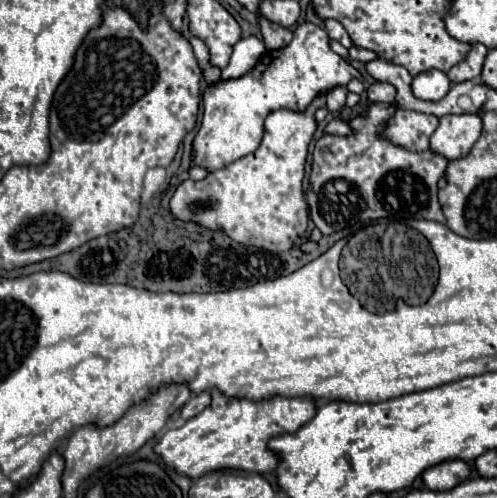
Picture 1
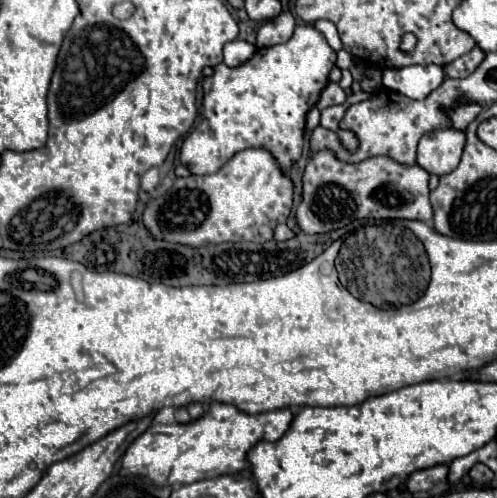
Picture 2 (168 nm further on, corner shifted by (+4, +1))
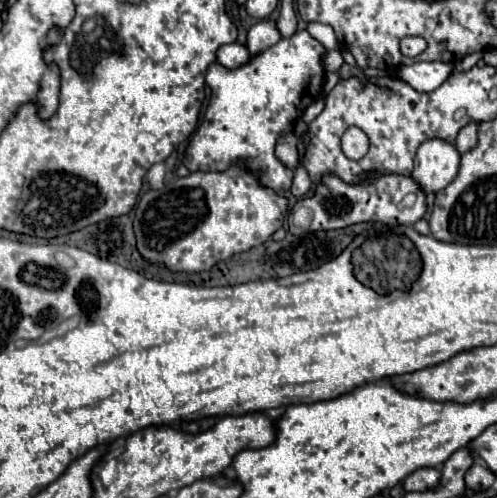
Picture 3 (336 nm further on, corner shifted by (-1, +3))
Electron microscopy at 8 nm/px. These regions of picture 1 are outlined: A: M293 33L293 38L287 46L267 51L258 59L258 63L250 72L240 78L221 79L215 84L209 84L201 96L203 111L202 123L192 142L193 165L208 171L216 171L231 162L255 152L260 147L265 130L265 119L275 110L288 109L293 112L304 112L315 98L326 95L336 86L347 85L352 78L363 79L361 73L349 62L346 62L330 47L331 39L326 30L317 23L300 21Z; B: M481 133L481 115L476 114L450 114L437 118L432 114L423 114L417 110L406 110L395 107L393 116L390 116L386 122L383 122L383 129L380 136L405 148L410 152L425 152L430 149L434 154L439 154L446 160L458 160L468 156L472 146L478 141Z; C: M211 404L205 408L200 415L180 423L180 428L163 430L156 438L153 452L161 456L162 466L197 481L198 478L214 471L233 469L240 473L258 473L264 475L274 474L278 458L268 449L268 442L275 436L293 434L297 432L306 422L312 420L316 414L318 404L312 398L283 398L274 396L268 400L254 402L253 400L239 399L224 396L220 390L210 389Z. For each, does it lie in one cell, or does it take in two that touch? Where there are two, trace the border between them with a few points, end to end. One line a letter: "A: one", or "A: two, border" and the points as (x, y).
A: one
B: two, border (439, 119), (437, 126), (429, 135), (429, 148)
C: one

